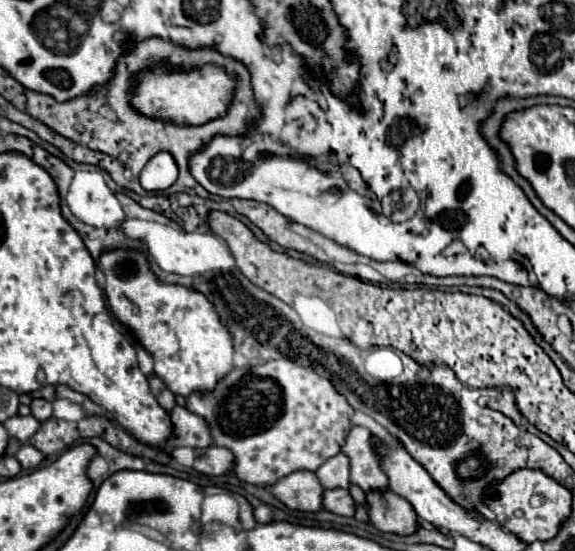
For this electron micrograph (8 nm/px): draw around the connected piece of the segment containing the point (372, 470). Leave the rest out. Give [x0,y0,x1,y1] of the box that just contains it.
[343,425,387,489]

